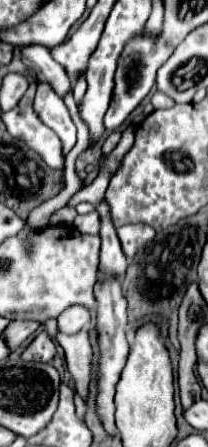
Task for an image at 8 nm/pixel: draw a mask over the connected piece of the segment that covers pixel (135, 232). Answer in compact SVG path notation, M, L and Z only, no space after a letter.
M128 224L118 228L118 238L126 258L130 260L138 250L142 250L148 242L154 240L154 230L146 224Z

